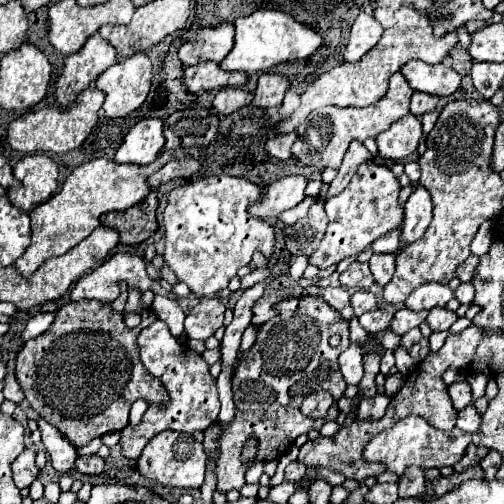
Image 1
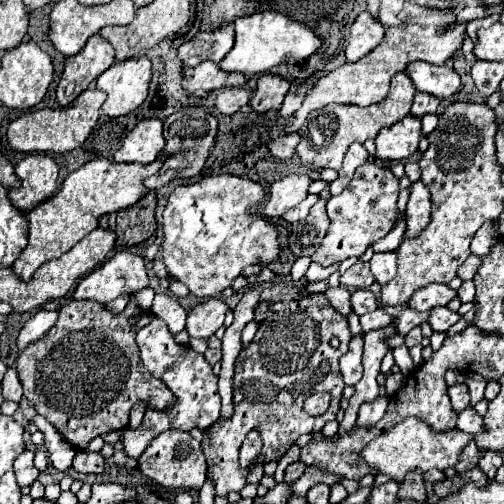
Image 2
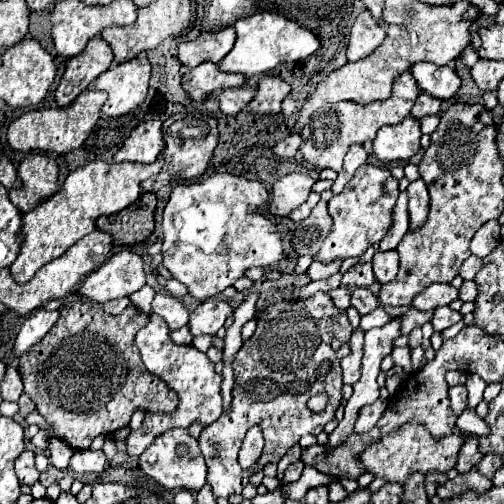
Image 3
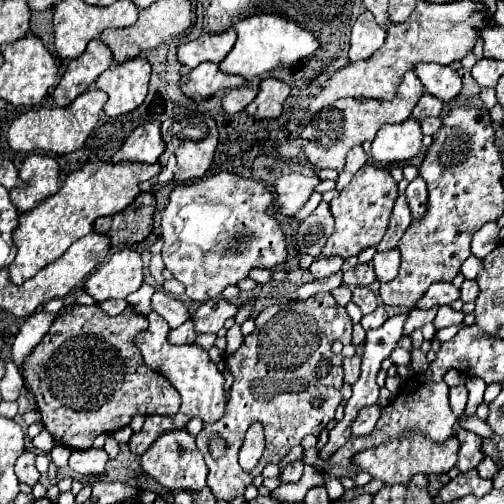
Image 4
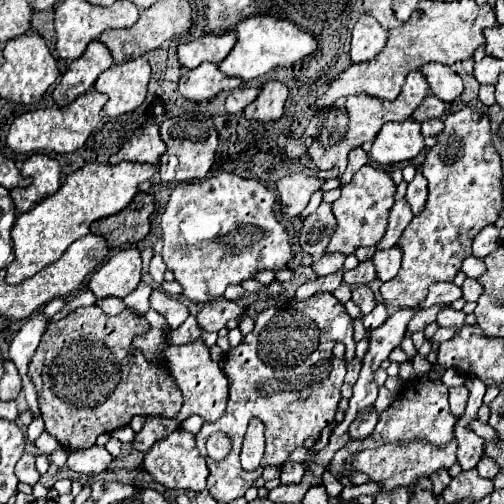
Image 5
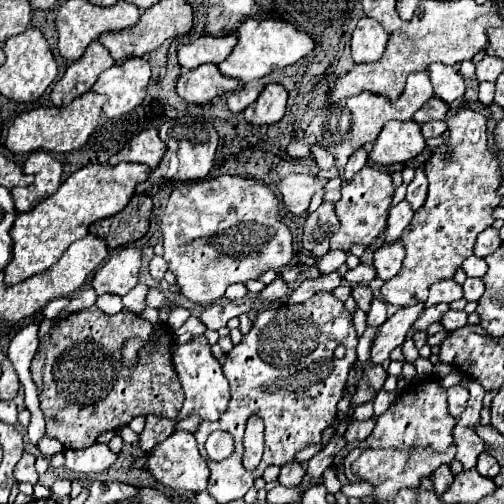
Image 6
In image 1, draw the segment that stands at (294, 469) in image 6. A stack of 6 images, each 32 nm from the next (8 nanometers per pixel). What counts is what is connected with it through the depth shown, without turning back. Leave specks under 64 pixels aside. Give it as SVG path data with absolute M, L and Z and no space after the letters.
M292 462L292 464L288 464L288 468L286 468L284 480L286 480L286 482L298 482L304 474L306 474L306 466L300 464L300 462Z

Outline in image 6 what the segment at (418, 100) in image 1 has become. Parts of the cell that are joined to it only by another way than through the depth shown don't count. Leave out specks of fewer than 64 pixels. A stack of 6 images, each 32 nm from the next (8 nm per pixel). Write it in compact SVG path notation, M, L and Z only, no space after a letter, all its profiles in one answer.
M432 98L428 100L428 104L424 104L424 108L420 108L420 112L416 112L414 120L418 124L426 124L432 120L444 120L448 114L448 104L444 104L440 98Z

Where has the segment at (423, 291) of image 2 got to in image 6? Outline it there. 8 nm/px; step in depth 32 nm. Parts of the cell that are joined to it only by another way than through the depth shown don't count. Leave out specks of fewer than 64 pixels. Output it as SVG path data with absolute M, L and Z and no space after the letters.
M440 280L440 282L432 284L426 306L434 306L434 304L440 304L440 302L450 304L454 300L460 300L462 294L464 294L462 286L456 280Z

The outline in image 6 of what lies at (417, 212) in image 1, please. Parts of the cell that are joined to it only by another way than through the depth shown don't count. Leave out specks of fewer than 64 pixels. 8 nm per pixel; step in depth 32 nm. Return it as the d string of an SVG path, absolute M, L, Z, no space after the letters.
M424 164L416 168L416 176L414 180L408 184L408 192L406 192L406 200L410 202L410 206L414 210L418 210L424 200L426 200L426 192L428 192L428 178L426 178L426 172L424 172Z

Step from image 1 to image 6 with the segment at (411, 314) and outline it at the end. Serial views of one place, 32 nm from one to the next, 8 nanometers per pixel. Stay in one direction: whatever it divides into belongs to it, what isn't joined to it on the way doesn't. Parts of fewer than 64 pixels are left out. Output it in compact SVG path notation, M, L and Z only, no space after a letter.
M438 304L438 306L426 308L426 310L424 310L424 316L420 316L420 320L416 320L414 328L416 328L416 330L428 330L430 324L440 322L440 318L448 312L448 308L450 308L448 304Z

